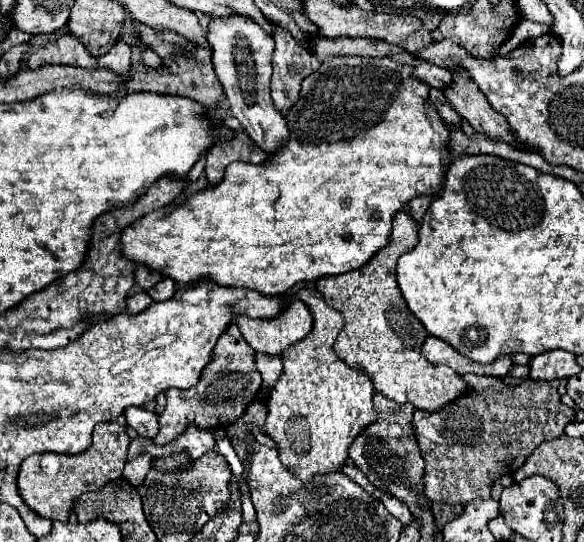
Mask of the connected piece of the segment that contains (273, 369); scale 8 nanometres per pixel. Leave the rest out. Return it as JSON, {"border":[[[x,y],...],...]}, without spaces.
{"border":[[[257,355],[257,369],[263,375],[263,387],[261,387],[261,401],[267,401],[269,397],[269,389],[275,385],[275,381],[279,379],[281,371],[283,371],[283,363],[281,357],[269,357],[269,355]]]}

